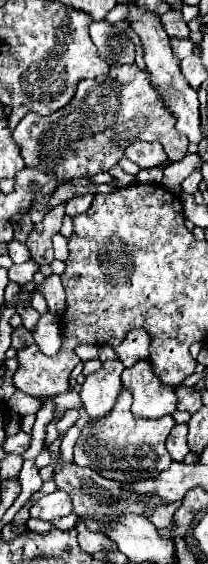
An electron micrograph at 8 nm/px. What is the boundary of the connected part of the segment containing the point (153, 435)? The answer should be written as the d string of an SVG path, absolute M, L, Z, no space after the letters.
M121 389L113 411L105 419L95 421L93 425L89 423L81 431L75 443L77 465L87 465L95 469L99 475L121 483L135 483L157 477L161 471L165 471L171 465L173 459L165 447L165 441L175 425L173 417L167 415L161 419L135 419L129 407L131 407L131 397L127 397L127 389Z

